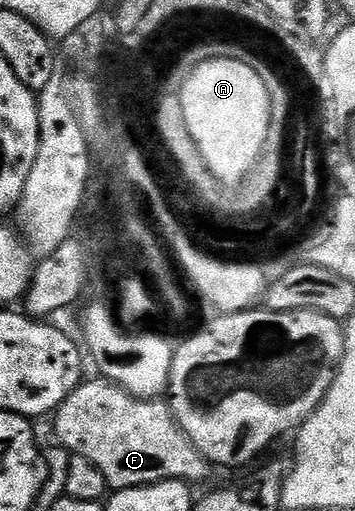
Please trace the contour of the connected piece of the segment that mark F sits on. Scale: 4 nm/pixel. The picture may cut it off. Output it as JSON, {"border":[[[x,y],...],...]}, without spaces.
{"border":[[[81,380],[80,386],[61,403],[54,414],[56,437],[69,454],[85,457],[102,471],[109,490],[133,489],[139,485],[157,485],[159,481],[187,481],[195,483],[207,475],[209,462],[196,450],[194,443],[180,430],[176,416],[172,414],[171,404],[164,399],[136,397],[126,392],[121,385],[113,381]]]}

